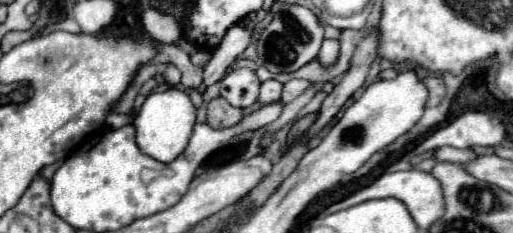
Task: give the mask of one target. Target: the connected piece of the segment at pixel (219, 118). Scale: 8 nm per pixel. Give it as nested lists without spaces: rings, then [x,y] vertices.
[[[217,97],[207,105],[207,125],[213,129],[233,127],[241,119],[243,119],[243,109],[229,105],[223,97]]]

